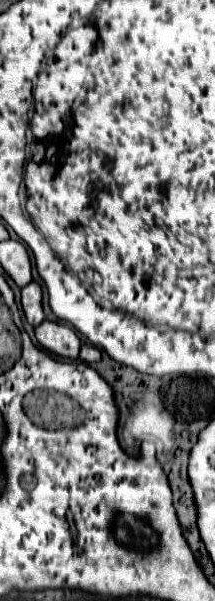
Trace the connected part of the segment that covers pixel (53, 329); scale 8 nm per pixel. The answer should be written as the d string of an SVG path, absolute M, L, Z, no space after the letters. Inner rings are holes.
M42 321L36 329L36 339L38 343L52 351L54 355L60 357L68 357L68 359L78 359L78 351L80 351L80 339L76 335L74 329L66 327L66 325L58 325L52 321Z

